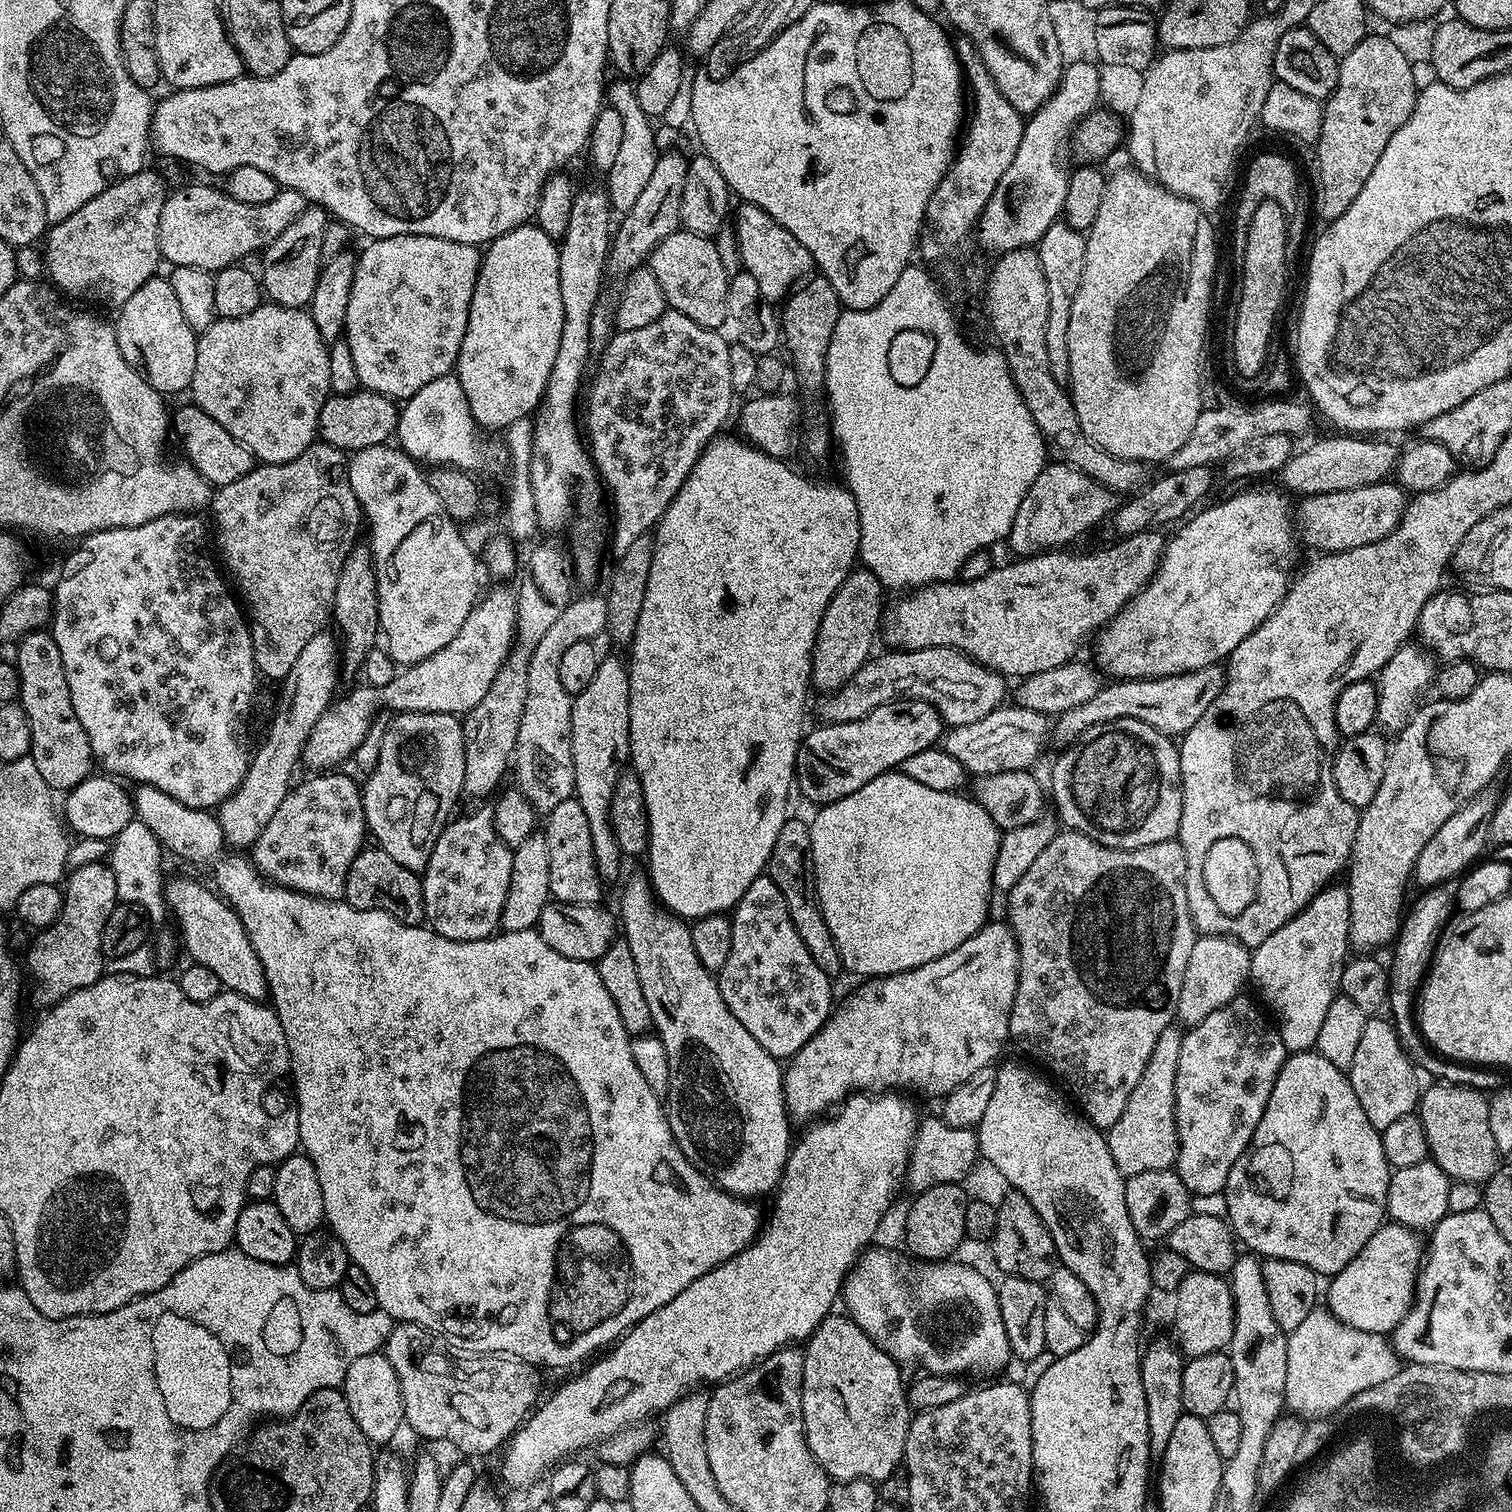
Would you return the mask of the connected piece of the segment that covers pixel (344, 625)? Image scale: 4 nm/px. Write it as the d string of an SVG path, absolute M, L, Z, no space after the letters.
M358 542L350 550L350 554L346 554L346 562L342 564L342 574L338 578L338 590L334 594L334 602L332 603L331 619L336 620L336 624L340 627L338 631L339 639L342 641L342 672L345 677L352 676L361 671L364 659L372 648L378 644L378 629L380 619L378 618L378 590L376 589L376 567L372 561L372 550L367 543Z

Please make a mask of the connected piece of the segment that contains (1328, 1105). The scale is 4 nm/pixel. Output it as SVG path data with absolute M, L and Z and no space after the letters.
M1315 1050L1294 1052L1285 1059L1282 1070L1274 1082L1274 1090L1270 1090L1270 1102L1266 1102L1262 1122L1258 1122L1258 1130L1254 1130L1254 1138L1250 1138L1250 1146L1242 1154L1242 1158L1234 1162L1234 1170L1230 1170L1230 1178L1223 1190L1226 1200L1226 1219L1232 1225L1237 1241L1243 1247L1245 1244L1248 1247L1245 1249L1249 1253L1270 1260L1298 1262L1321 1277L1331 1278L1344 1269L1346 1262L1350 1262L1350 1258L1354 1258L1354 1254L1358 1254L1358 1250L1362 1250L1362 1246L1366 1246L1366 1242L1370 1242L1372 1235L1380 1229L1381 1224L1385 1223L1388 1210L1388 1187L1392 1174L1393 1169L1382 1150L1382 1133L1374 1126L1370 1126L1366 1113L1358 1103L1358 1094L1354 1094L1354 1086L1350 1086L1347 1072L1338 1070L1338 1066L1332 1065Z

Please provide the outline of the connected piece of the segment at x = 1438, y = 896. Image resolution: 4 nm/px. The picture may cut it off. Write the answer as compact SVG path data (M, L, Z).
M1459 879L1447 880L1433 888L1423 889L1416 901L1411 901L1410 907L1405 911L1400 930L1396 933L1392 952L1392 964L1388 968L1388 1003L1392 1008L1390 1019L1396 1026L1396 1033L1404 1047L1404 1053L1412 1060L1421 1073L1429 1072L1431 1079L1445 1084L1457 1084L1463 1088L1473 1088L1485 1094L1491 1094L1497 1088L1505 1087L1505 1073L1492 1066L1473 1066L1455 1060L1449 1060L1437 1054L1430 1047L1424 1035L1420 1032L1418 1023L1418 993L1424 977L1428 974L1428 965L1436 954L1436 943L1444 932L1444 927L1453 919L1457 911L1456 895L1458 894Z

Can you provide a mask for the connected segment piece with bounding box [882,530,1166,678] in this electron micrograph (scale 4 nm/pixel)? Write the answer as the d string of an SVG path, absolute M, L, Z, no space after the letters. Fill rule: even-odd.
M1149 530L1115 541L1109 548L1084 552L1079 556L1072 550L1049 550L1039 556L1016 558L1013 564L1001 568L992 566L984 577L967 582L933 582L909 591L905 600L889 607L882 617L882 636L896 650L914 648L953 648L964 652L971 660L993 668L1005 678L1023 678L1054 666L1067 664L1084 643L1108 627L1145 586L1160 564L1166 536L1163 531Z

